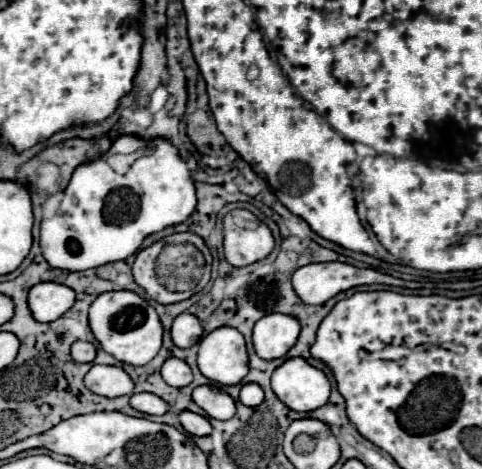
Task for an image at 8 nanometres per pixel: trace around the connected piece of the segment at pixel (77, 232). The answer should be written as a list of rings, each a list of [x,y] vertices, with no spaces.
[[[121,136],[113,142],[109,152],[139,154],[139,158],[129,166],[129,170],[125,174],[115,172],[107,164],[107,154],[95,162],[81,164],[73,172],[71,182],[67,184],[67,188],[63,192],[59,212],[53,218],[47,218],[41,222],[41,234],[39,234],[41,252],[53,268],[81,272],[81,270],[105,266],[109,262],[125,260],[139,250],[141,242],[147,236],[161,232],[167,226],[175,226],[175,224],[185,222],[191,216],[191,212],[195,210],[195,204],[197,204],[195,184],[191,180],[191,174],[187,174],[187,166],[181,160],[179,152],[167,140],[157,138],[153,142],[147,142],[147,140],[141,140],[137,136]]]

